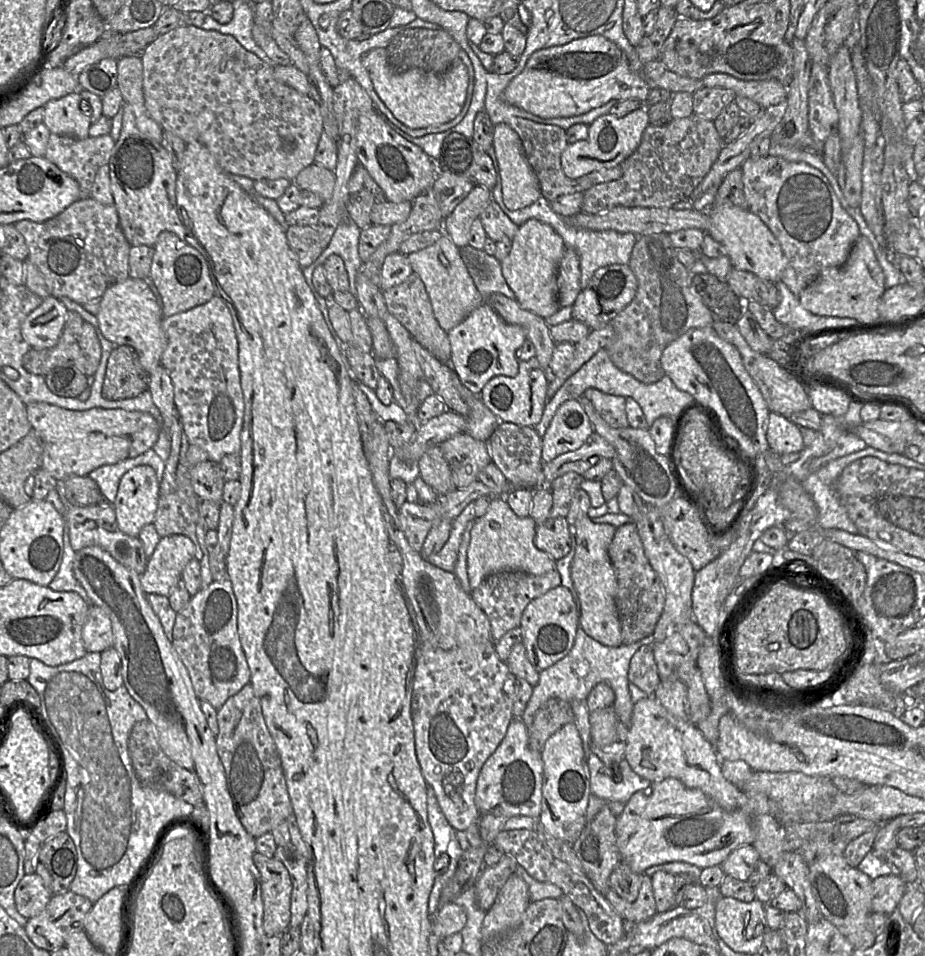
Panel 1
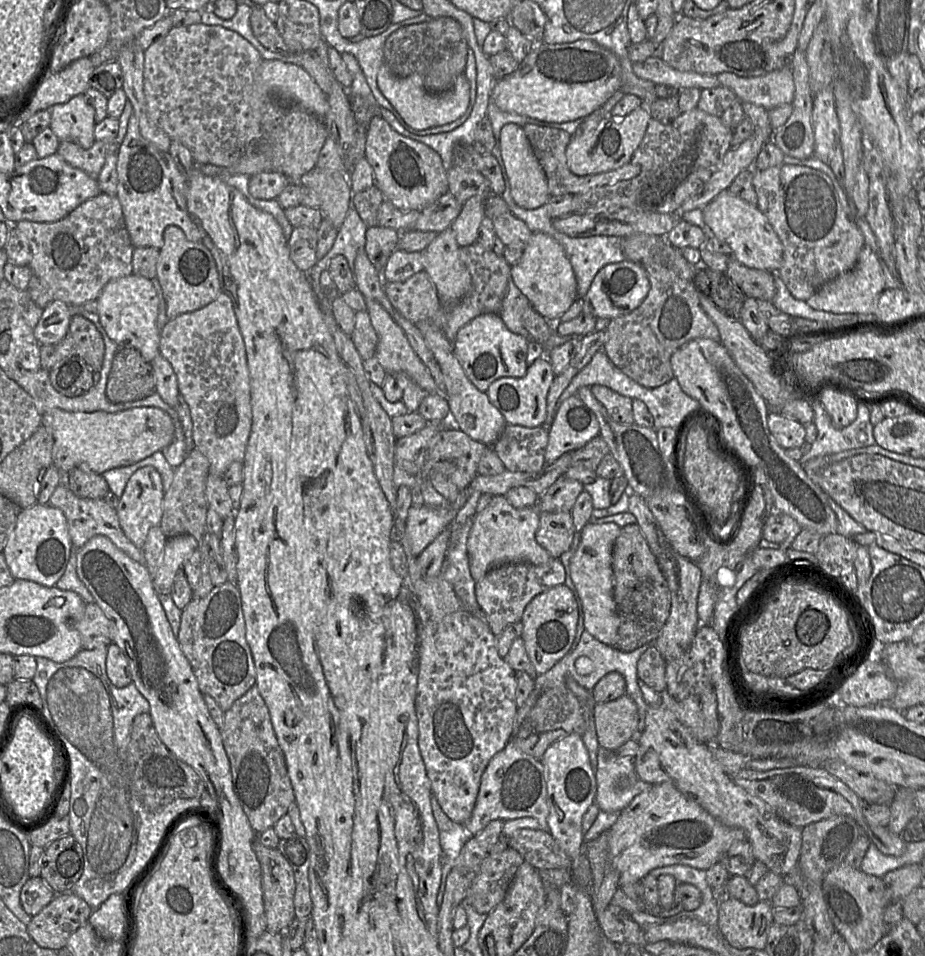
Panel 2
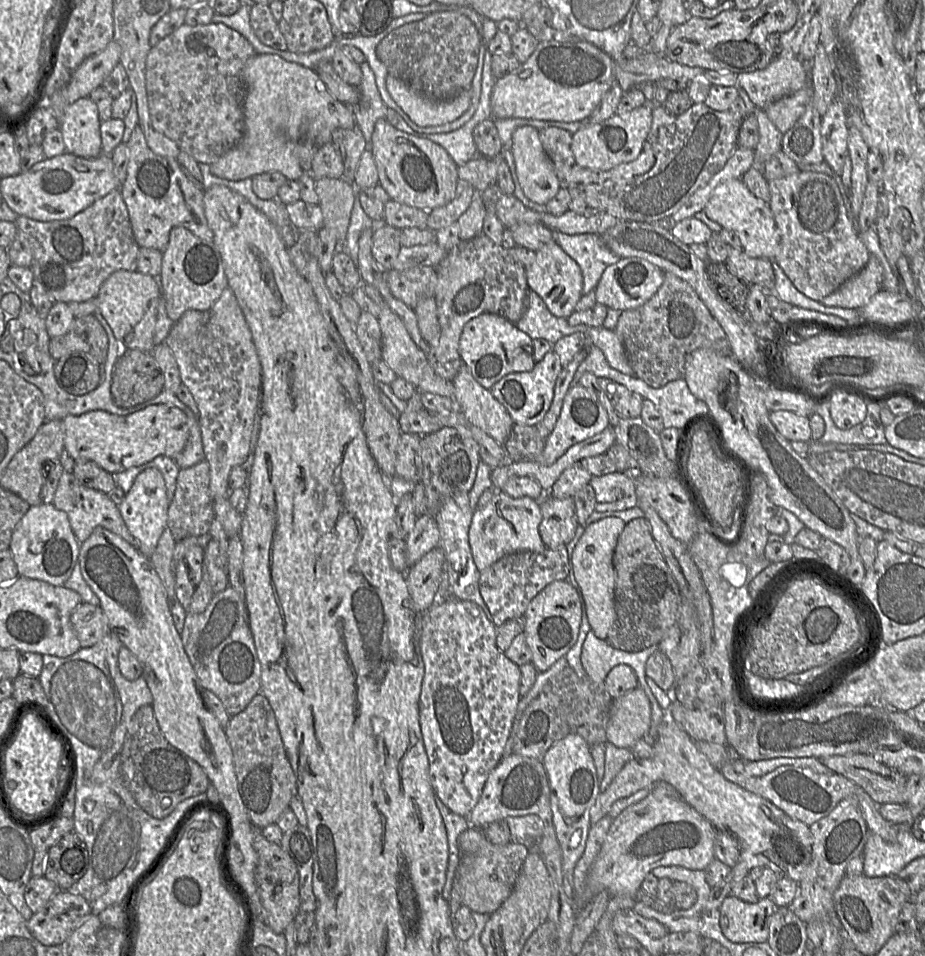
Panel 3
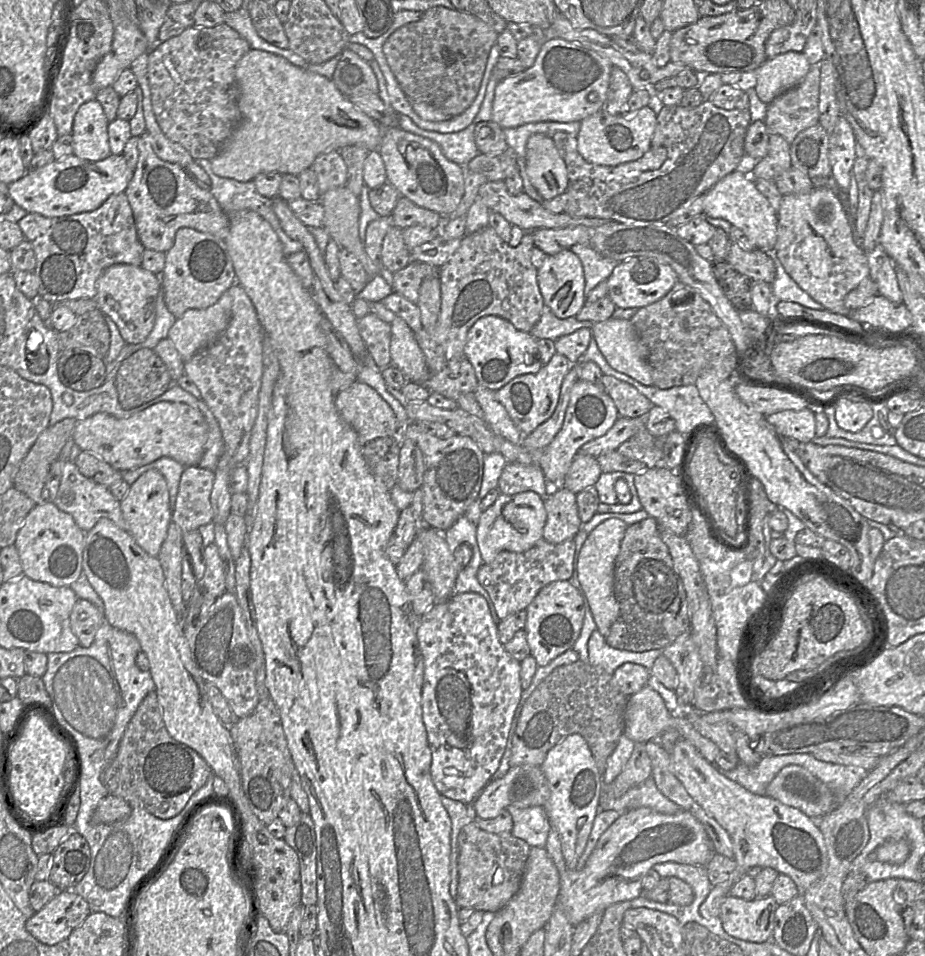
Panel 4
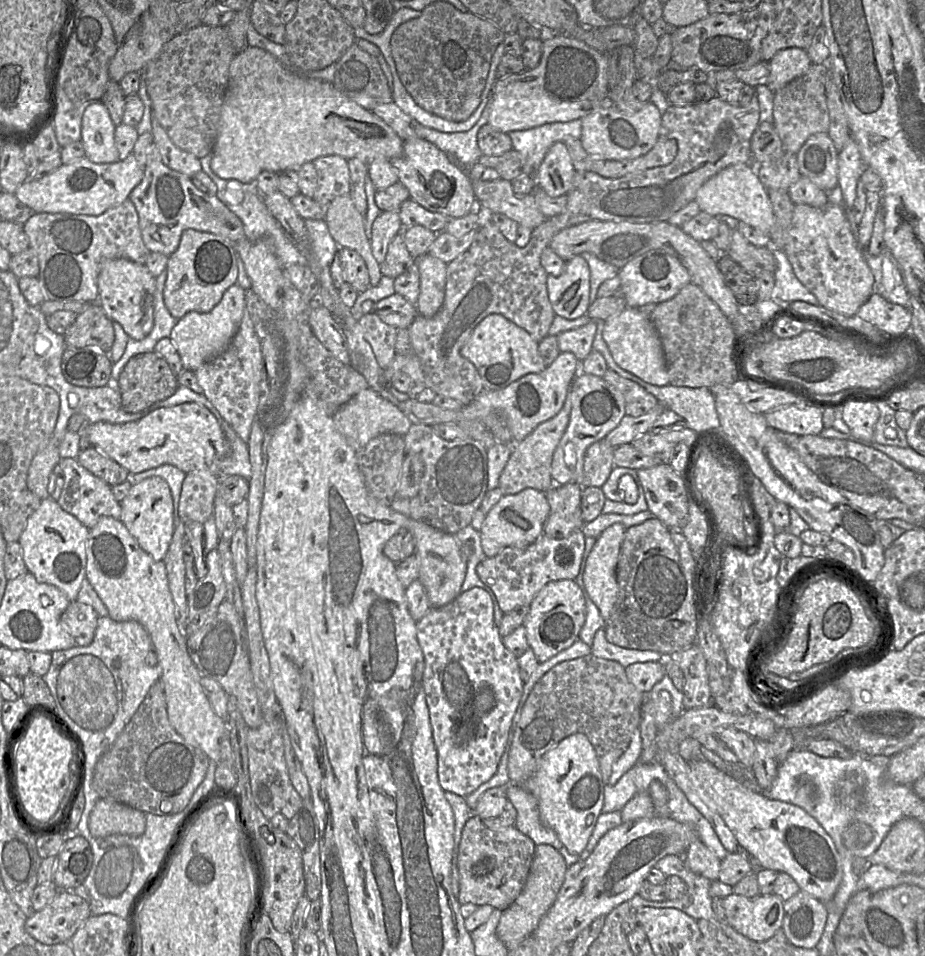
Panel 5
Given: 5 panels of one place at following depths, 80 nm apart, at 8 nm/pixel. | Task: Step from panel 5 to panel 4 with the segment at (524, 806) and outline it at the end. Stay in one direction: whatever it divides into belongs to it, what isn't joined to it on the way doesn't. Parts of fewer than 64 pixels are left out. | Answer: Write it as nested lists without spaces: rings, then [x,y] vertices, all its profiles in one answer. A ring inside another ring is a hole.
[[[540,806],[509,807],[508,810],[513,820],[512,835],[524,840],[531,848],[545,847],[551,829],[545,808]]]

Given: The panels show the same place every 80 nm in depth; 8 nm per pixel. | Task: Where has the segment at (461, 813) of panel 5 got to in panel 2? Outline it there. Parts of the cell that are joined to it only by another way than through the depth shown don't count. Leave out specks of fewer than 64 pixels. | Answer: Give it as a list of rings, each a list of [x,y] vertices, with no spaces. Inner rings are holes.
[[[434,794],[431,796],[431,807],[438,827],[439,840],[442,848],[442,878],[437,897],[437,904],[440,905],[445,891],[446,878],[453,868],[455,860],[459,856],[465,842],[472,837],[472,835],[466,830],[464,824],[452,821],[444,813]]]

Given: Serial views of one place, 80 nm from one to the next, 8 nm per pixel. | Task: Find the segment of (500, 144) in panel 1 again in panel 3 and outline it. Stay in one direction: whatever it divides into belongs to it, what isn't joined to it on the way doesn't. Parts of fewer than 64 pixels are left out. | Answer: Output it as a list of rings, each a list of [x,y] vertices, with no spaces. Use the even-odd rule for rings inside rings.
[[[521,126],[514,131],[512,140],[516,176],[524,195],[532,202],[546,205],[561,187],[554,165],[543,149],[539,130]]]

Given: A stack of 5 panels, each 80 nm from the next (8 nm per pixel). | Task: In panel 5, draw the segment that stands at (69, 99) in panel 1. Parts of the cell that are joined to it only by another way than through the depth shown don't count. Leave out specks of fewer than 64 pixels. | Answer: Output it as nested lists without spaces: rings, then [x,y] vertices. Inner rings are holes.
[[[102,101],[91,103],[84,111],[81,142],[85,157],[94,163],[113,163],[120,160],[115,144],[116,125]]]

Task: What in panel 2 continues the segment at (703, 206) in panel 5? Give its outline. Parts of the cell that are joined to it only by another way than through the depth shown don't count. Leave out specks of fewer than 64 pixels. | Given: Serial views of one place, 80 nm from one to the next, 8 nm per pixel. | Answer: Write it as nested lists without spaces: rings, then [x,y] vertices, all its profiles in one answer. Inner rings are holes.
[[[725,189],[701,210],[704,222],[714,236],[730,246],[732,257],[747,267],[778,272],[783,259],[783,246],[769,219],[757,205]]]

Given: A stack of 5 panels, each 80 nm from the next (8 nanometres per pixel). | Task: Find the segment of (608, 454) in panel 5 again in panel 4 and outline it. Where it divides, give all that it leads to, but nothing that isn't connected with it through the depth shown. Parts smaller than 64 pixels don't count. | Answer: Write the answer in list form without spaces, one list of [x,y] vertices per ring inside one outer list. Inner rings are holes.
[[[577,454],[562,481],[562,487],[577,494],[594,486],[602,473],[596,457]]]

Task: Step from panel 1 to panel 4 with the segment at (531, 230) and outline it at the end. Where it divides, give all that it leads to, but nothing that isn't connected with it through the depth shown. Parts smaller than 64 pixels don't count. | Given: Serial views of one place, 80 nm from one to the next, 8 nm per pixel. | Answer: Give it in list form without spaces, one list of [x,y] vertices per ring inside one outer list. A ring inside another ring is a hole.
[[[570,249],[547,255],[537,270],[537,281],[544,304],[558,318],[575,317],[586,304],[583,265]]]

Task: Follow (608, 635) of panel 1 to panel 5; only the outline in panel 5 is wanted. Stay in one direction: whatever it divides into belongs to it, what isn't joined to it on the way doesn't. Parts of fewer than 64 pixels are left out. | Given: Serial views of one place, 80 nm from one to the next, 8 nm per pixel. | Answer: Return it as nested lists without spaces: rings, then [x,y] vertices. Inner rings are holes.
[[[614,523],[597,538],[583,573],[585,589],[607,622],[618,596],[616,566],[626,528]]]

